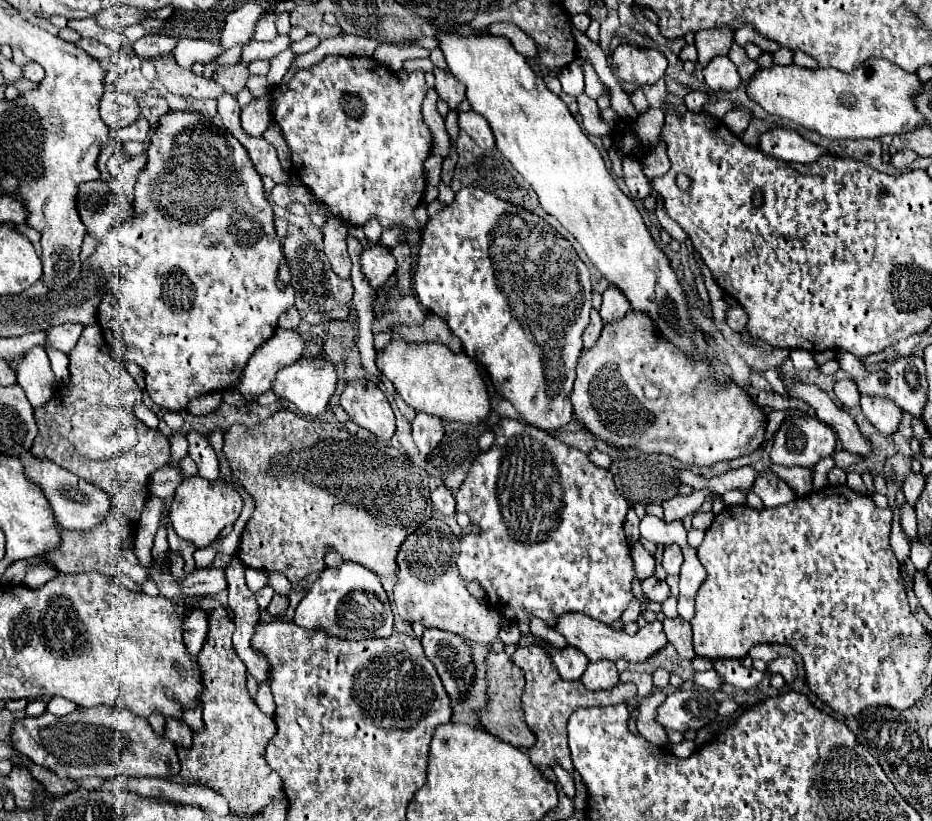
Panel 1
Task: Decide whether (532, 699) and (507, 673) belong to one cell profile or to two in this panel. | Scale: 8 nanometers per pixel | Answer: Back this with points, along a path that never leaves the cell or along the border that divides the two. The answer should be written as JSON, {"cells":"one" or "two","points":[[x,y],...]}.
{"cells":"two","points":[[512,658],[512,661],[523,671],[525,677],[522,709],[524,709],[528,727],[536,734],[536,744],[526,751]]}

